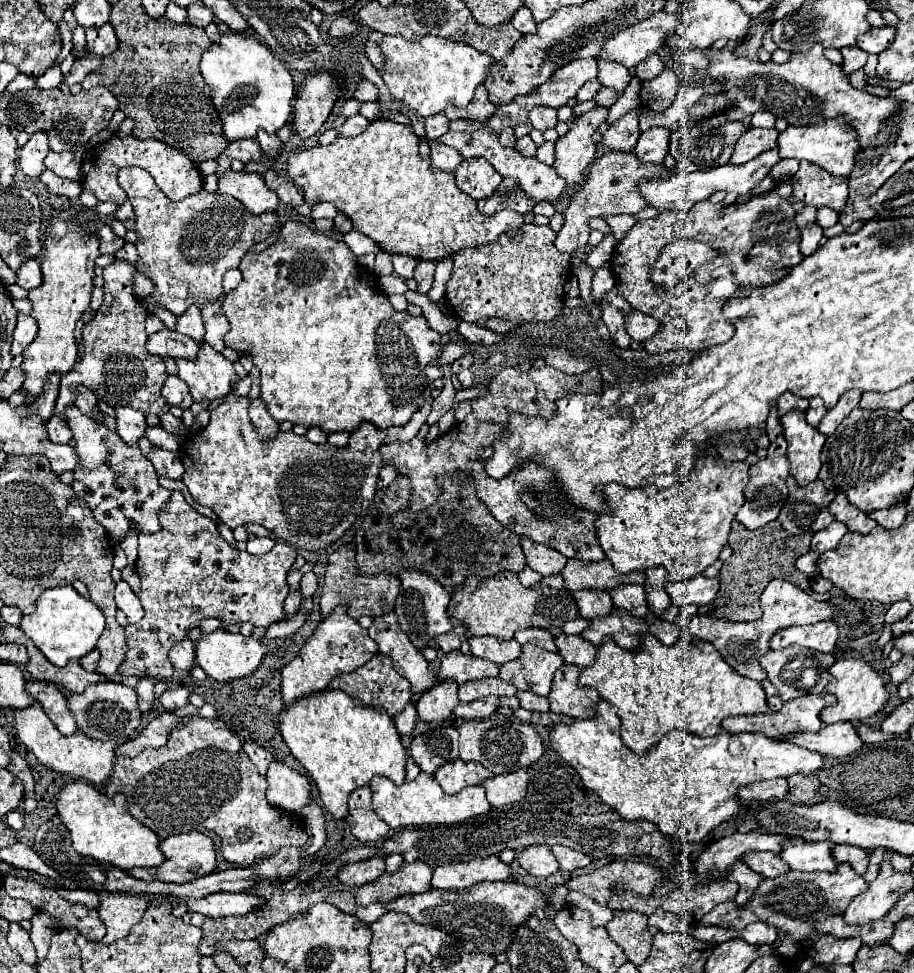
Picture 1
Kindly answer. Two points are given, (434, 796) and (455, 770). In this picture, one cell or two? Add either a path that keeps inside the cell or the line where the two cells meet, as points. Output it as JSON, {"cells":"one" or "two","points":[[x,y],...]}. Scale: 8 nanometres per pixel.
{"cells":"two","points":[[434,776],[440,787],[448,795],[458,793],[458,791],[466,787],[482,784]]}

